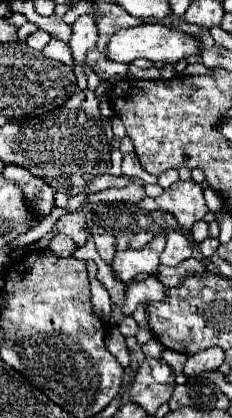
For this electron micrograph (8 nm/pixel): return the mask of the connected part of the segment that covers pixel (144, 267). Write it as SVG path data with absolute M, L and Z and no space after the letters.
M156 234L152 242L148 242L148 246L144 246L142 250L122 250L116 252L114 260L112 260L112 270L114 274L124 282L132 282L132 278L140 272L146 274L156 274L156 268L160 264L160 252L164 250L164 242L166 242L166 234Z

